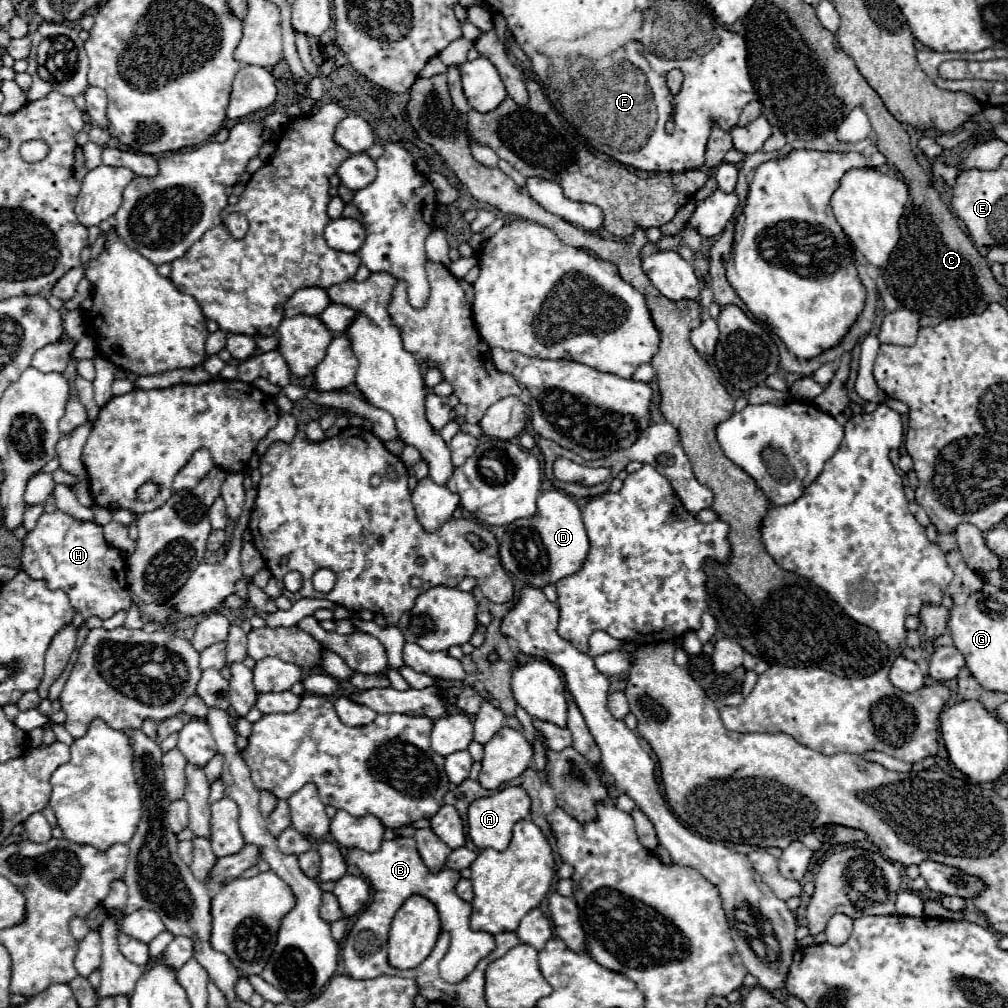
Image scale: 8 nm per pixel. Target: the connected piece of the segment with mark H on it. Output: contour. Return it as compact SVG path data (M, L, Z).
M54 511L54 513L44 513L38 519L38 525L32 533L26 535L24 539L24 551L22 551L22 567L24 571L34 577L34 579L46 579L50 589L64 589L66 595L70 597L70 603L74 609L78 609L84 617L102 617L108 619L112 617L116 611L120 609L128 609L130 601L128 601L128 583L126 583L126 563L124 557L120 555L122 551L112 547L100 525L94 523L78 523L74 521L70 515L62 513L62 511Z

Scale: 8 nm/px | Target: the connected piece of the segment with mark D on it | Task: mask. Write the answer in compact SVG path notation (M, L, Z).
M552 489L538 495L538 511L534 517L516 519L506 527L500 543L500 563L520 581L542 589L548 583L556 583L558 579L580 571L588 557L588 549L590 541L578 505L568 493Z

